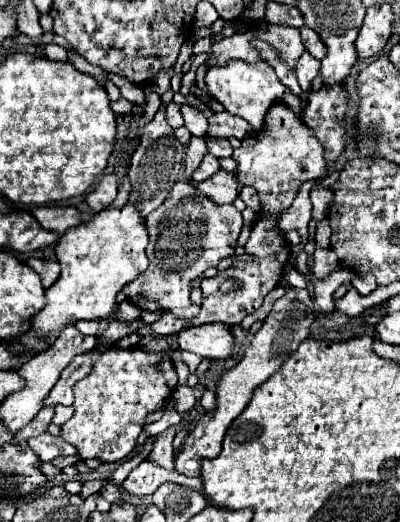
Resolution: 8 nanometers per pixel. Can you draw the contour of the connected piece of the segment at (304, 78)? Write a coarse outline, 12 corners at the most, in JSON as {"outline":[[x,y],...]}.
{"outline":[[308,52],[298,58],[294,70],[300,88],[310,90],[320,72],[320,60]]}

